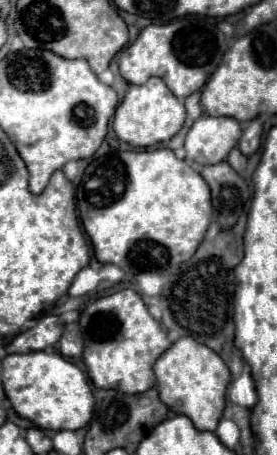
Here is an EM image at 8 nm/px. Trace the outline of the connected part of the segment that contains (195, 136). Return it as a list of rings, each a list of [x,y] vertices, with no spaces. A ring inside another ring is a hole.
[[[203,114],[185,136],[185,152],[189,160],[201,166],[211,166],[227,160],[239,138],[241,124],[237,120]]]

